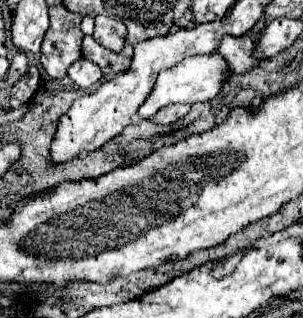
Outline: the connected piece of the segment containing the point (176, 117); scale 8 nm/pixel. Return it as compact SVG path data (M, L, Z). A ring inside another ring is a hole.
M166 105L164 109L160 109L160 113L150 117L150 121L158 125L172 125L180 121L188 111L190 111L190 105Z

